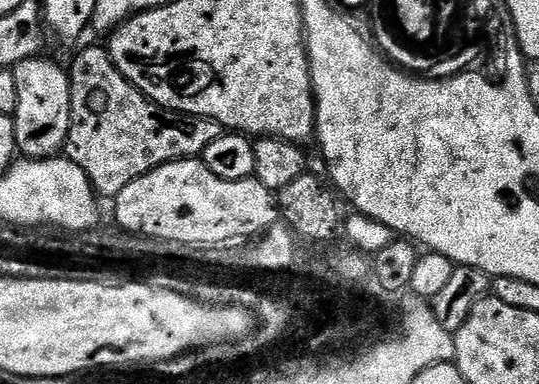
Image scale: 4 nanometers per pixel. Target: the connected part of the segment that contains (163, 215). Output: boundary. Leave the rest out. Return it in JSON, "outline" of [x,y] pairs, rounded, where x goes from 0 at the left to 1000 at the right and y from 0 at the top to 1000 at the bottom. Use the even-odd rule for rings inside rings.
{"outline":[[[378,417],[312,419],[273,456],[236,477],[213,518],[217,534],[215,583],[245,609],[262,609],[288,622],[325,625],[330,633],[417,643],[423,628],[440,628],[445,617],[469,617],[475,607],[505,599],[518,576],[518,523],[508,495],[488,487],[475,458],[449,471],[406,466],[406,456],[380,432]]]}

